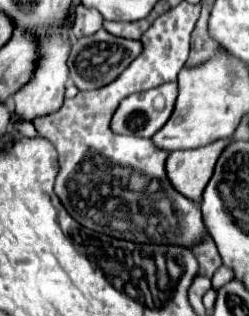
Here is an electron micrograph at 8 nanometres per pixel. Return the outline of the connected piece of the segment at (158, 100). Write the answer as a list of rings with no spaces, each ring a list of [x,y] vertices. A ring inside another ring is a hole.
[[[165,83],[145,93],[135,93],[117,107],[111,119],[111,131],[119,135],[153,137],[171,117],[175,99],[177,83]]]

